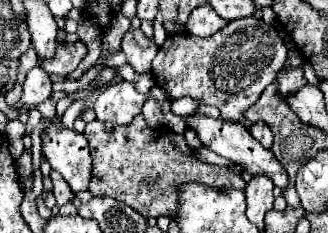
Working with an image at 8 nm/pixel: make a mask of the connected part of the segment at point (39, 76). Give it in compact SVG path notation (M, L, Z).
M35 66L33 70L27 72L23 86L23 94L21 100L17 102L17 106L31 106L31 104L39 104L43 100L47 100L51 96L51 80L49 74L43 72L43 68Z

